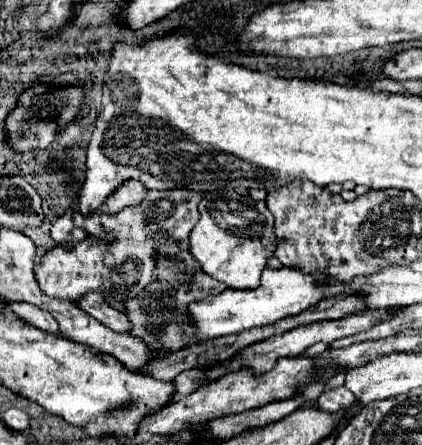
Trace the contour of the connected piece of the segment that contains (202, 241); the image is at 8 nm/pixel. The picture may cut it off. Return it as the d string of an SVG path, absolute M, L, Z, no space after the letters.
M231 187L203 193L199 201L199 223L189 235L189 251L205 273L231 289L255 289L275 245L273 215L265 201L253 201L249 195L239 195Z

